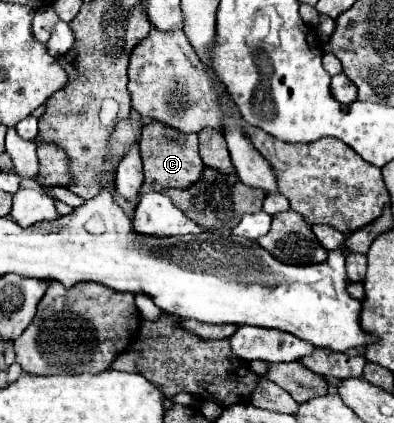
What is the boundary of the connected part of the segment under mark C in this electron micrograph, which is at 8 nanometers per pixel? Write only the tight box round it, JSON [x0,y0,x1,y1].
[138,121,204,193]

